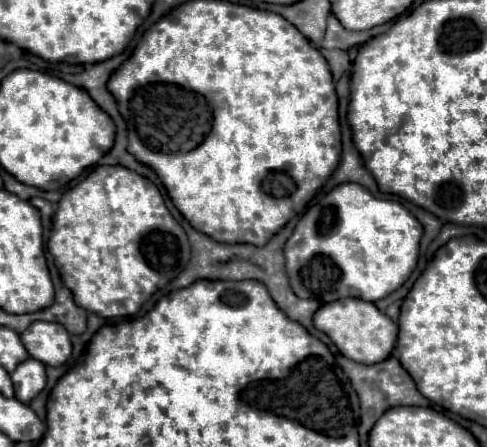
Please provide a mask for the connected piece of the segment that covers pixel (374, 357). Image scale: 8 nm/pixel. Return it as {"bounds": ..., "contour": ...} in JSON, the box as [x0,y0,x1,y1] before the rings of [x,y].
{"bounds":[314,299,398,365],"contour":[[[338,299],[336,303],[322,305],[314,315],[314,325],[334,341],[344,357],[364,365],[374,365],[388,359],[398,337],[398,325],[388,315],[378,311],[374,303],[362,299]]]}

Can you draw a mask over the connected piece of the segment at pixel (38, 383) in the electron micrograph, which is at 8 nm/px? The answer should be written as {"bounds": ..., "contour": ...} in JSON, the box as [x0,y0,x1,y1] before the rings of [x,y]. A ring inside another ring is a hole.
{"bounds":[12,359,46,403],"contour":[[[26,359],[12,373],[12,383],[16,389],[16,399],[22,403],[30,403],[44,387],[46,387],[46,369],[38,359]]]}

